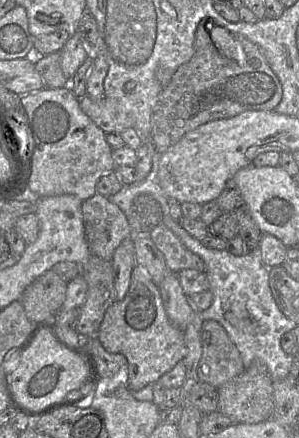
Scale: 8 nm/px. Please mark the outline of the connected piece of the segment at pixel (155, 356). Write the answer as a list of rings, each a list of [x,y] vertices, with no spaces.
[[[138,265],[132,270],[124,299],[115,301],[106,310],[97,337],[107,351],[122,354],[126,358],[131,391],[155,384],[186,356],[183,330],[169,320],[158,286]]]

